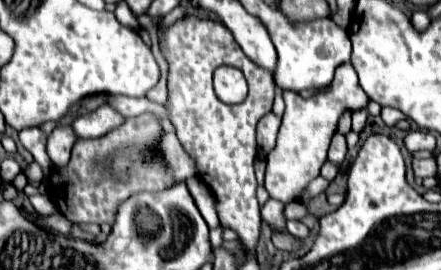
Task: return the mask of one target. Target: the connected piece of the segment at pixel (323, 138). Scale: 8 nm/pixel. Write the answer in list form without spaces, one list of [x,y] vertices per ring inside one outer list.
[[[342,63],[336,69],[330,91],[326,93],[318,93],[310,99],[304,99],[296,91],[282,91],[282,97],[286,103],[286,111],[278,131],[278,143],[268,153],[264,187],[268,189],[272,199],[290,203],[290,201],[296,201],[300,191],[304,191],[306,185],[320,175],[320,169],[326,161],[326,151],[330,147],[334,133],[338,131],[338,121],[342,113],[366,109],[370,103],[370,97],[358,85],[358,75],[352,63]]]

